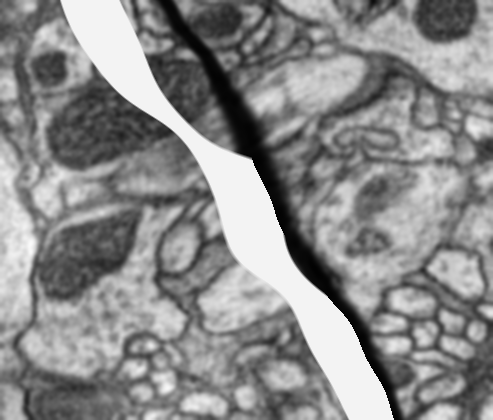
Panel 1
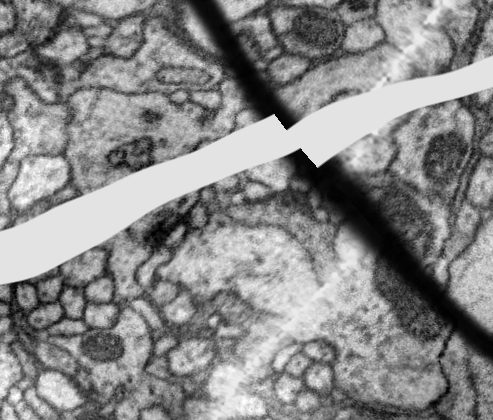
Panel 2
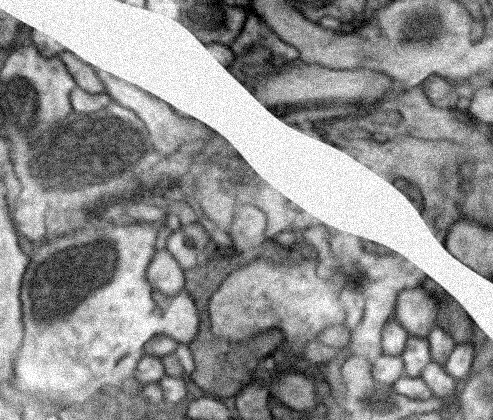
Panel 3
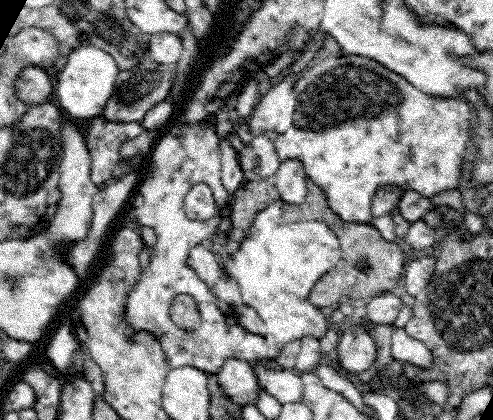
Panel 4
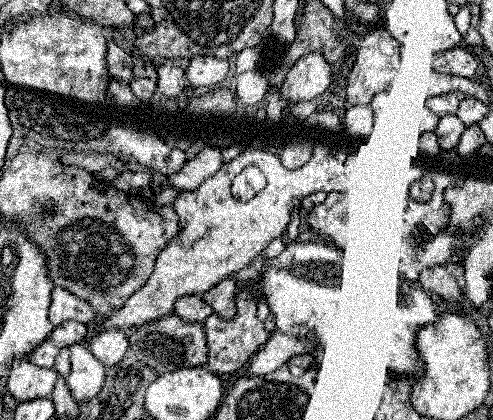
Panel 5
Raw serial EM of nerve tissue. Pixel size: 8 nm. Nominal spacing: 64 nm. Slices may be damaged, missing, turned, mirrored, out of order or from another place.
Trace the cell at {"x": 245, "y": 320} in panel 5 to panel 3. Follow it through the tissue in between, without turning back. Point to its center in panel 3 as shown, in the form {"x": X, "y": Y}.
{"x": 257, "y": 32}

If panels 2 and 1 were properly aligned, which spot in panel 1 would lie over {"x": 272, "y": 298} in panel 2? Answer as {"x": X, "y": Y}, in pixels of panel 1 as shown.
{"x": 234, "y": 317}

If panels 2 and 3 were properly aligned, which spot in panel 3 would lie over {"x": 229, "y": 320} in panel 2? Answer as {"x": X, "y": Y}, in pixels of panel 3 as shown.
{"x": 264, "y": 354}

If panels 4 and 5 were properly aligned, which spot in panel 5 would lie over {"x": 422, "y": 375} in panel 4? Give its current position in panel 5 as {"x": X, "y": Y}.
{"x": 299, "y": 2}

